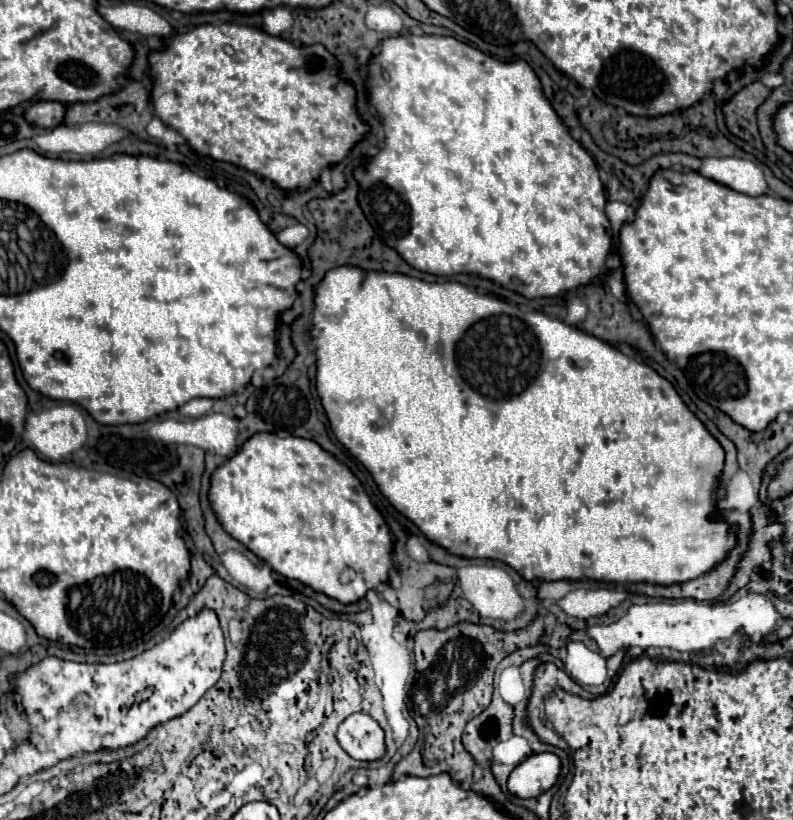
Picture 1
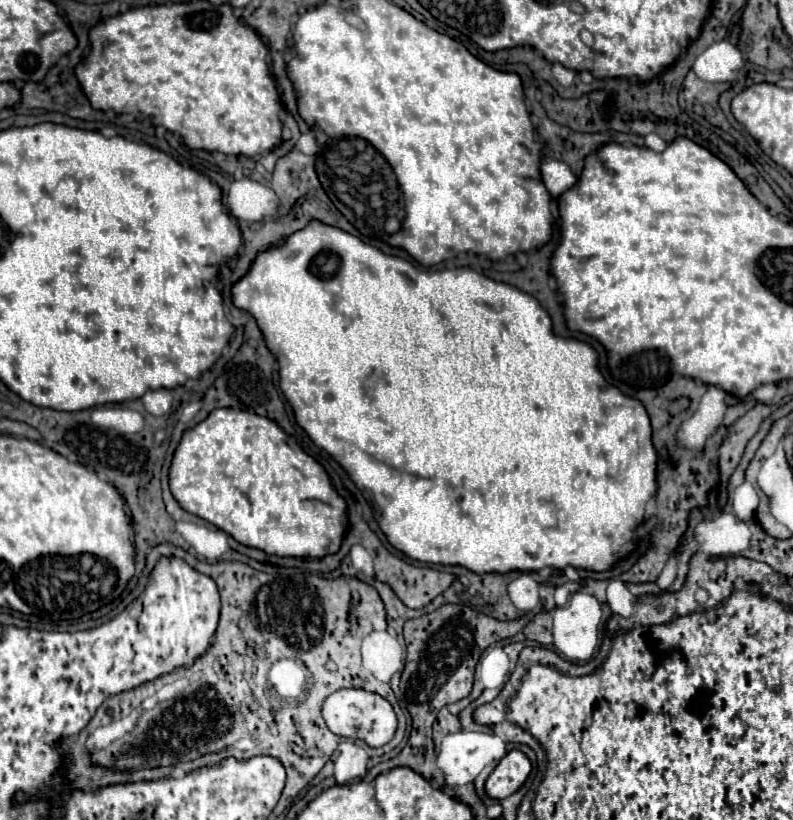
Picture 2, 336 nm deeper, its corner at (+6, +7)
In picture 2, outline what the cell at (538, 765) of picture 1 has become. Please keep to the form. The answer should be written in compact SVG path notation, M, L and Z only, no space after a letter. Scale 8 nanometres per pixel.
M510 750L488 776L486 794L494 800L504 800L524 784L530 770L530 760L520 750Z

